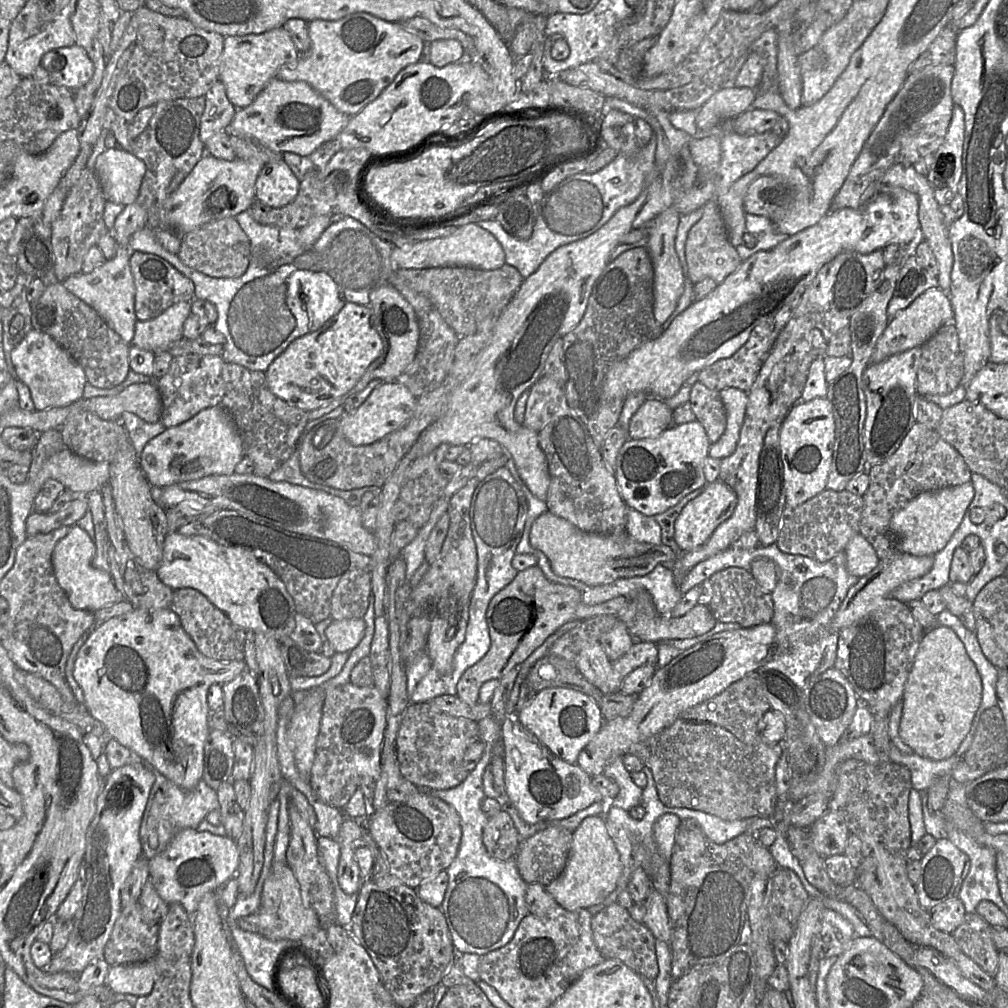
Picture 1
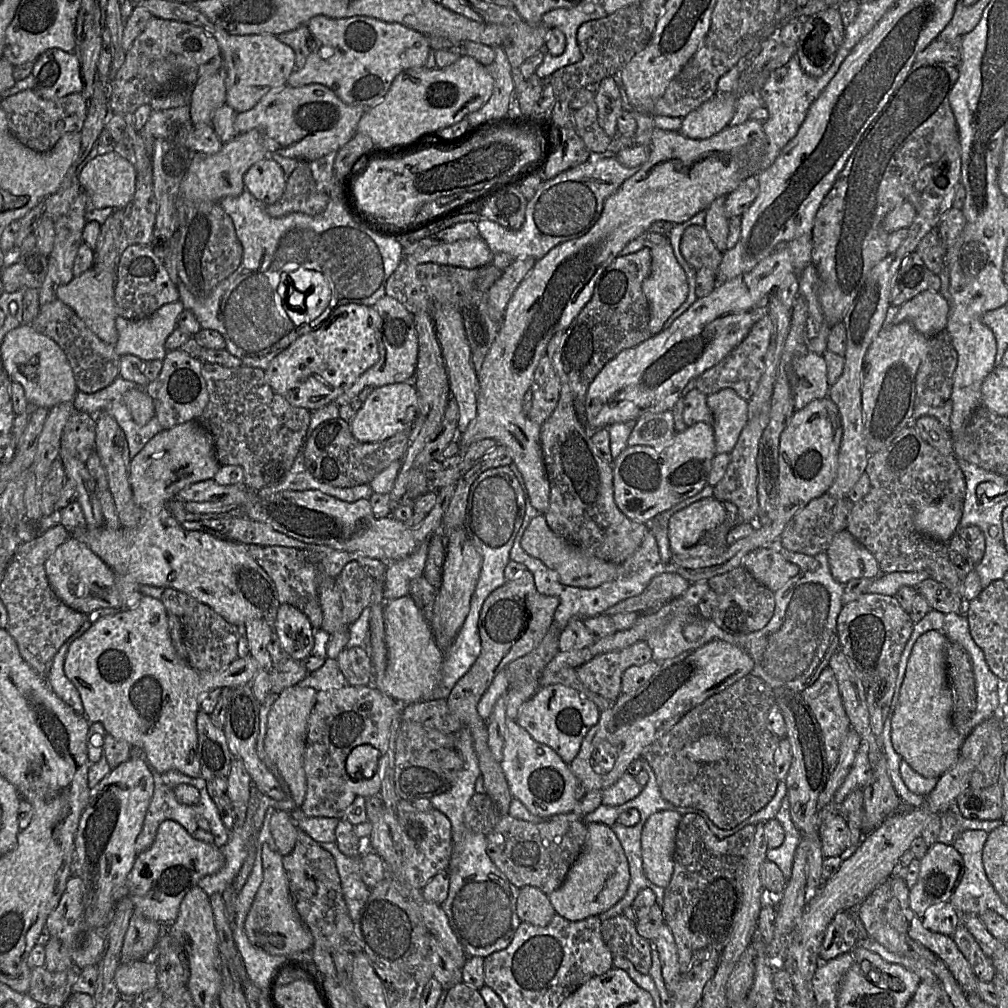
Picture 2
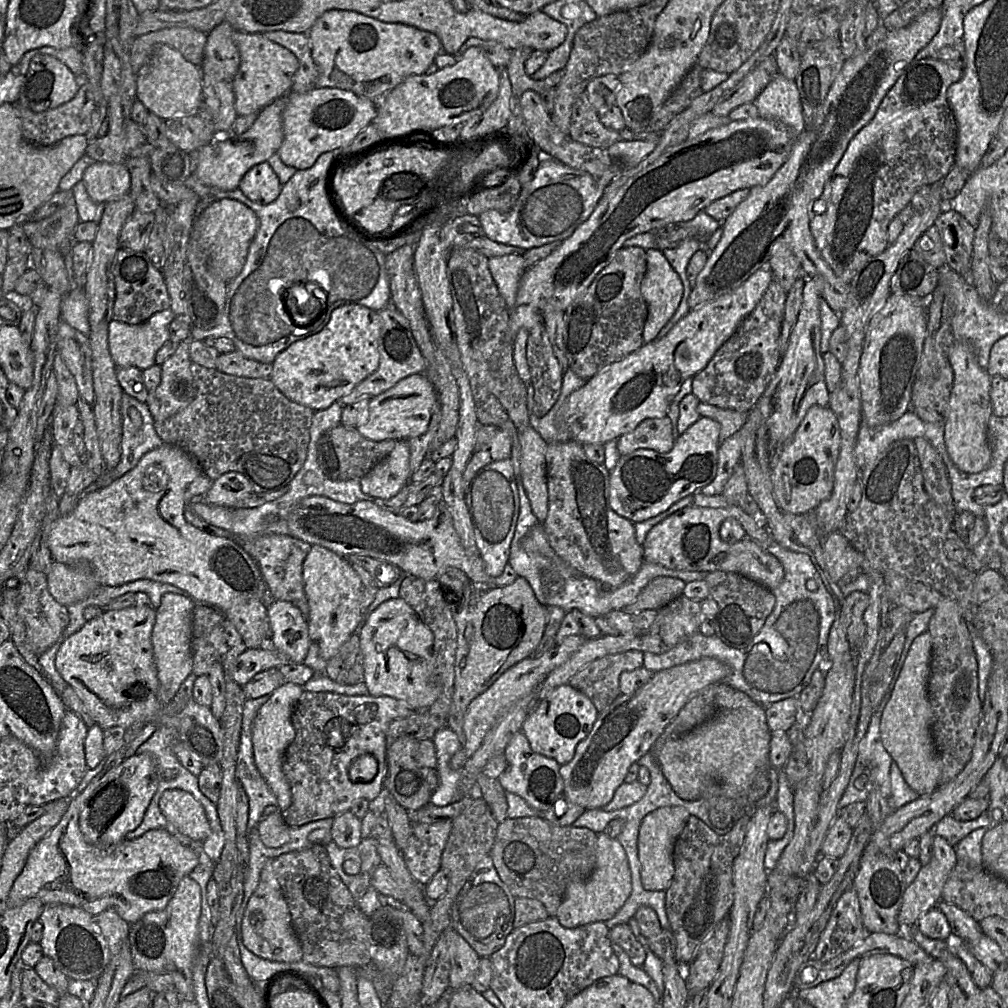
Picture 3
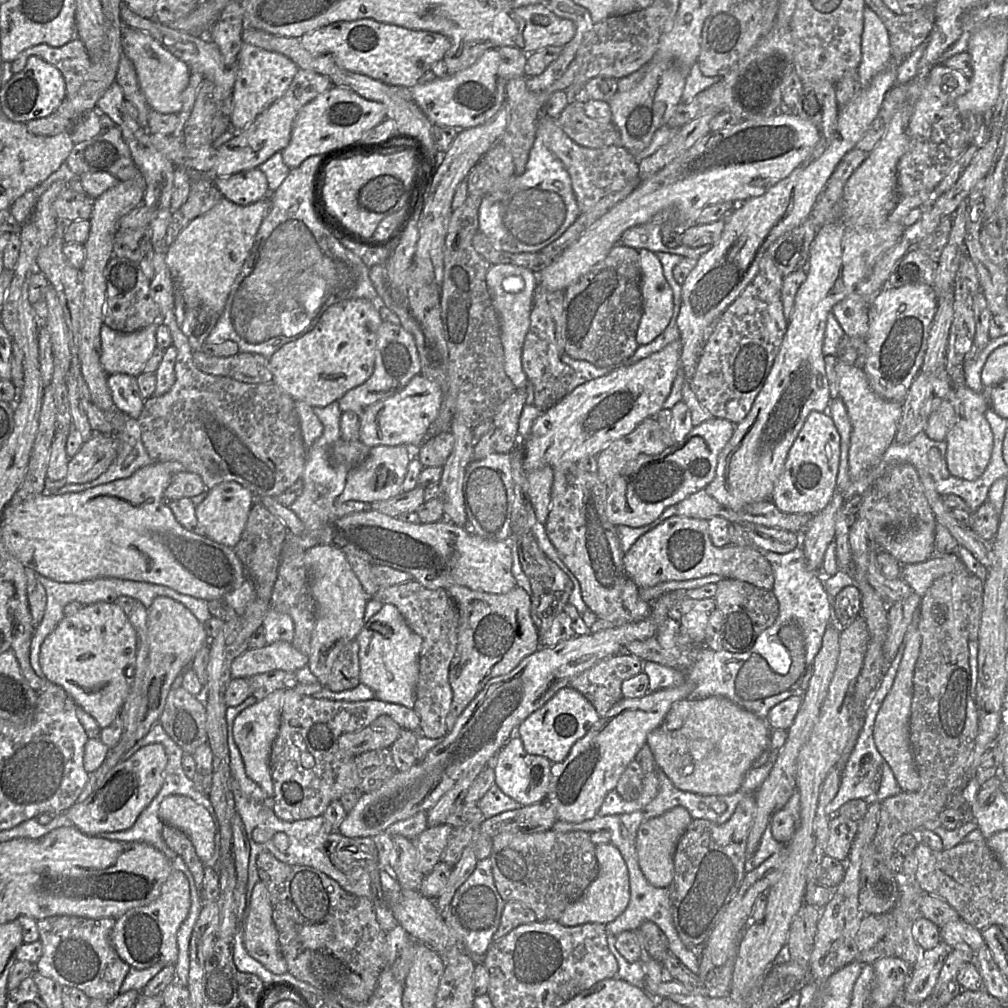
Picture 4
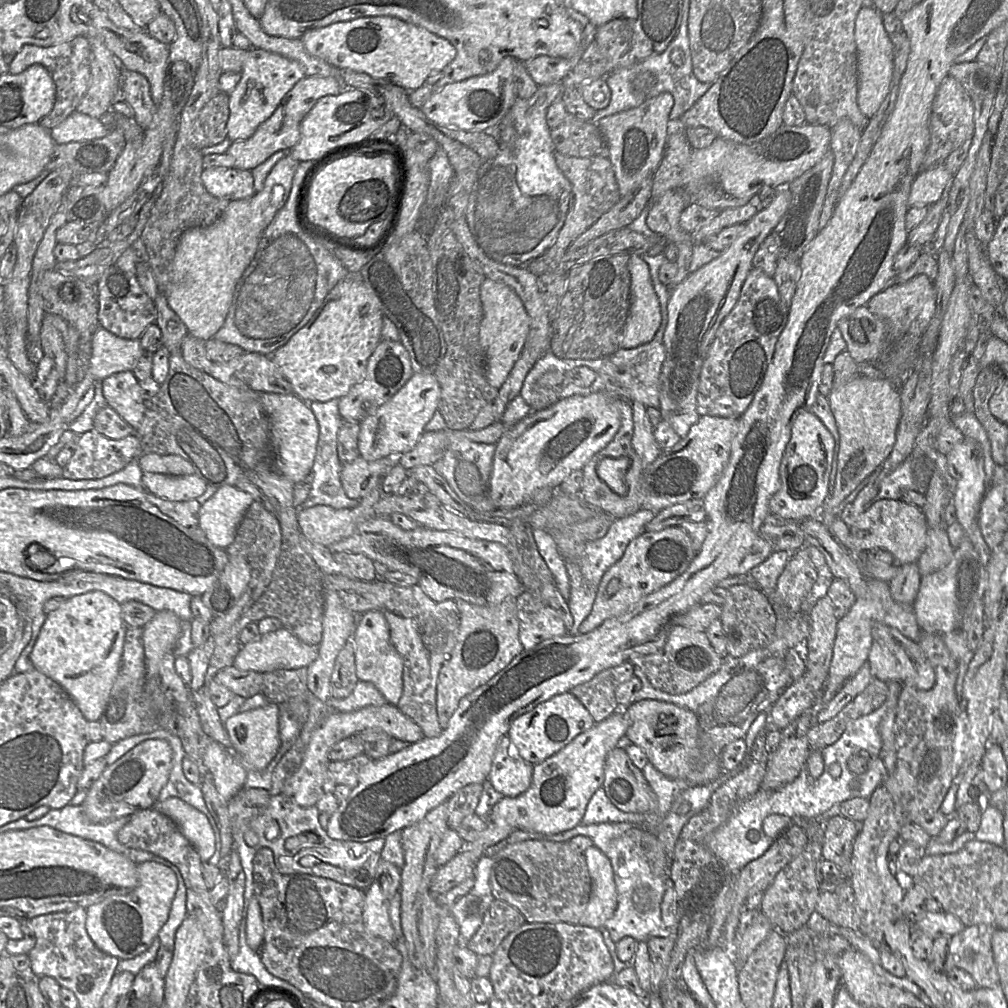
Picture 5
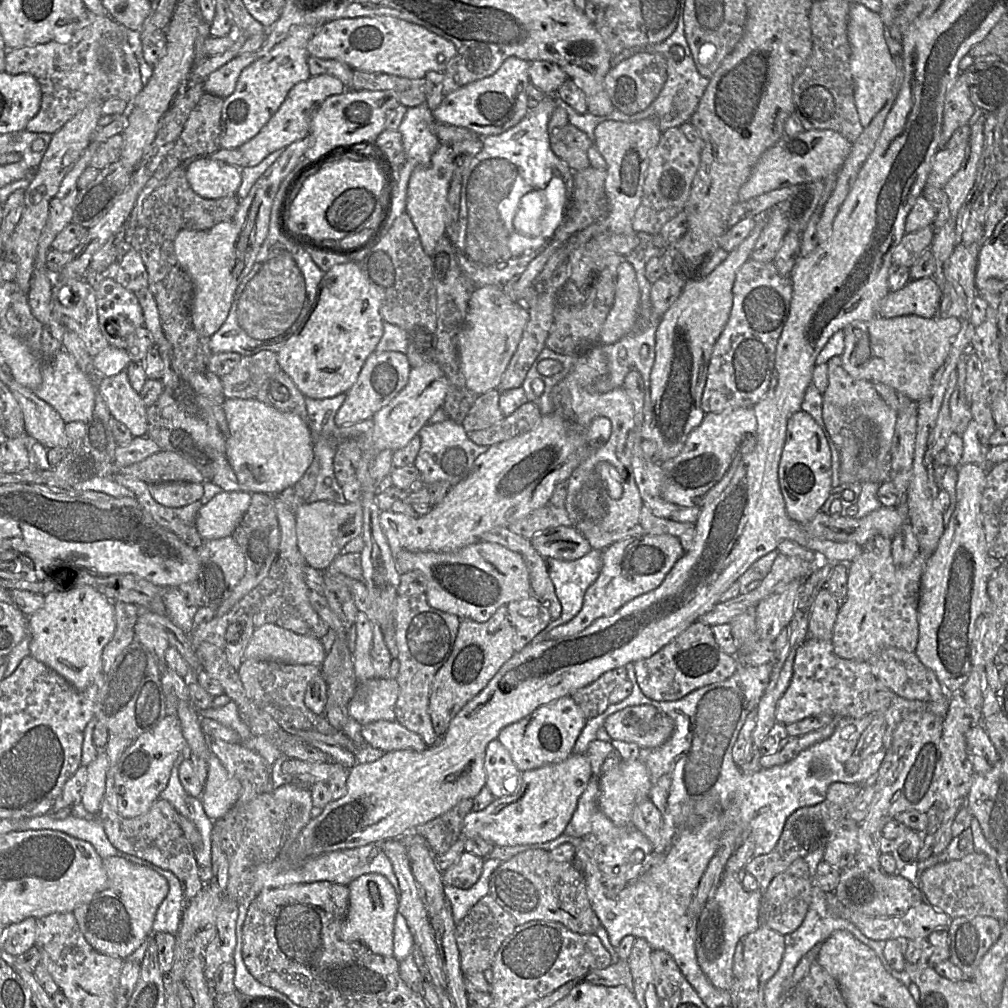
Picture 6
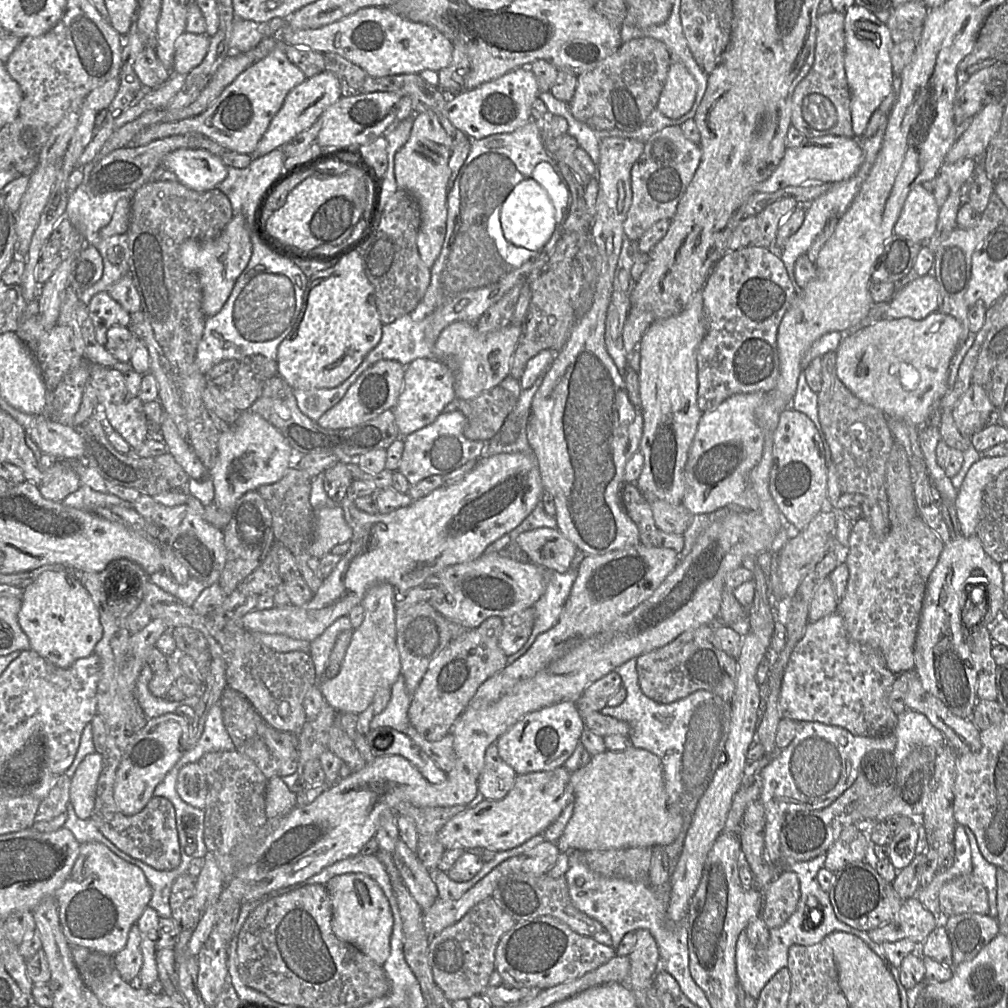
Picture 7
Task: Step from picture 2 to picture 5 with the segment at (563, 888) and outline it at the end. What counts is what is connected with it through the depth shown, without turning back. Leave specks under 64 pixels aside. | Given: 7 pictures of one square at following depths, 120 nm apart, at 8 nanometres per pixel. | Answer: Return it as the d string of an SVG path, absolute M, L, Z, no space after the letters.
M592 846L583 852L592 881L589 903L579 924L601 928L617 909L617 890L614 872L609 858Z

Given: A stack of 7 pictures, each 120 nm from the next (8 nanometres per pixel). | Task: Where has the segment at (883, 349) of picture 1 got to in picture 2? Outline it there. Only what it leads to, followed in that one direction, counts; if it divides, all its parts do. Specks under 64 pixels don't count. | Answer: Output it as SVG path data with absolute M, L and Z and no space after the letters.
M924 291L892 310L890 322L886 324L907 321L919 333L925 337L931 337L945 330L950 305L939 292Z

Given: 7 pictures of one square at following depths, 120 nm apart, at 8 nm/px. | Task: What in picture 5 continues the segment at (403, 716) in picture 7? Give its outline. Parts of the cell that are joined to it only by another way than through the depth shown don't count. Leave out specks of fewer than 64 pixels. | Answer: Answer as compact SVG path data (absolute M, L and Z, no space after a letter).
M359 680L348 697L336 699L331 696L325 703L336 711L352 712L367 706L385 705L387 700L373 683Z

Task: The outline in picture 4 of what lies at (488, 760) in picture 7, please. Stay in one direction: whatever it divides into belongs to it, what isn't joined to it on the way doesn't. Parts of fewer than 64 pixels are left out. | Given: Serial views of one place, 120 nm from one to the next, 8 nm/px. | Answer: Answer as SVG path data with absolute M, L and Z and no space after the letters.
M513 735L501 748L493 761L495 784L522 806L537 804L547 796L552 763L545 757L528 754L521 739Z

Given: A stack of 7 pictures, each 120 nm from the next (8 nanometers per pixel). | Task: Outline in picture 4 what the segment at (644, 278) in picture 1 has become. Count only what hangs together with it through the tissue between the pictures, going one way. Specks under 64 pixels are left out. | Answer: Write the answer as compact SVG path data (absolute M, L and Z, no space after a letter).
M616 244L602 261L571 284L564 295L563 352L600 367L626 364L639 346L636 332L643 312L639 251Z

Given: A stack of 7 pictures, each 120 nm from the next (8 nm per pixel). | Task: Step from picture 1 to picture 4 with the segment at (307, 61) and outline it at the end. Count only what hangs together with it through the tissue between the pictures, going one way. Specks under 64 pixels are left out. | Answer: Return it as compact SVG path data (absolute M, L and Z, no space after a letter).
M367 18L329 24L305 33L300 42L314 56L331 55L336 64L347 71L407 88L417 84L451 46L450 40L440 33L411 30Z

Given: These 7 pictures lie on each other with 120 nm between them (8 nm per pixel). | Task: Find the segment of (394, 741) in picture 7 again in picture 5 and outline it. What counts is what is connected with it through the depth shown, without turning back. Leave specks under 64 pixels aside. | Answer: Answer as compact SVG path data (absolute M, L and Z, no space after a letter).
M395 705L367 706L352 712L336 711L330 715L313 733L307 744L300 767L284 783L282 792L301 807L316 806L327 793L333 793L336 783L330 777L328 765L331 748L343 739L352 737L364 730L379 728L393 739L414 744L424 736L420 726L403 714Z

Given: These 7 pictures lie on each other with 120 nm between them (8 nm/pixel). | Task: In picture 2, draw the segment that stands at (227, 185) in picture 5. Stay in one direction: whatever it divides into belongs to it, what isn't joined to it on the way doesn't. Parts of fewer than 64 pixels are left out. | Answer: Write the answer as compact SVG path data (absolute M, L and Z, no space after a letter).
M268 156L252 165L244 175L245 190L265 205L277 202L286 188L282 167Z

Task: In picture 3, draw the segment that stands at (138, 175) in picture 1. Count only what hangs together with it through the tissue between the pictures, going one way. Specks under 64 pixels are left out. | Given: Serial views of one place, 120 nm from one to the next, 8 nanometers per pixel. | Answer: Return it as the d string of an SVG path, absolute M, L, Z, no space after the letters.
M94 162L86 168L82 180L96 203L118 200L131 189L131 175L123 164Z

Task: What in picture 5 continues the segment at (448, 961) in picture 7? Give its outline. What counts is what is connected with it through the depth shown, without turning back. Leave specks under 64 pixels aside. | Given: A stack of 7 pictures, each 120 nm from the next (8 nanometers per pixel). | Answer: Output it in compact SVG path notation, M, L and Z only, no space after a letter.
M494 899L484 914L481 926L466 946L477 956L493 955L500 943L525 923L526 919L518 909Z

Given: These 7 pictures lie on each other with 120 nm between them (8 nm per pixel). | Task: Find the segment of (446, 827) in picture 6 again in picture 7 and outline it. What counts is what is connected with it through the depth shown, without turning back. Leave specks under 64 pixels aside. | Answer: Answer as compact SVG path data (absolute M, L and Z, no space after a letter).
M401 803L393 811L414 822L418 837L416 856L429 871L432 871L437 869L445 851L438 840L439 831L450 819L467 808L465 805L417 807L410 803Z

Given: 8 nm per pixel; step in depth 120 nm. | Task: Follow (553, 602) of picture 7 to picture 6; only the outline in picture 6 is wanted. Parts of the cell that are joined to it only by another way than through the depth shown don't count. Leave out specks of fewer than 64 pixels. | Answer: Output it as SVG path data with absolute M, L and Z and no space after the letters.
M592 549L585 556L573 561L553 558L545 560L562 612L557 619L552 619L531 642L547 640L549 631L569 622L579 613L586 590L595 582L601 571L602 555L602 550Z

